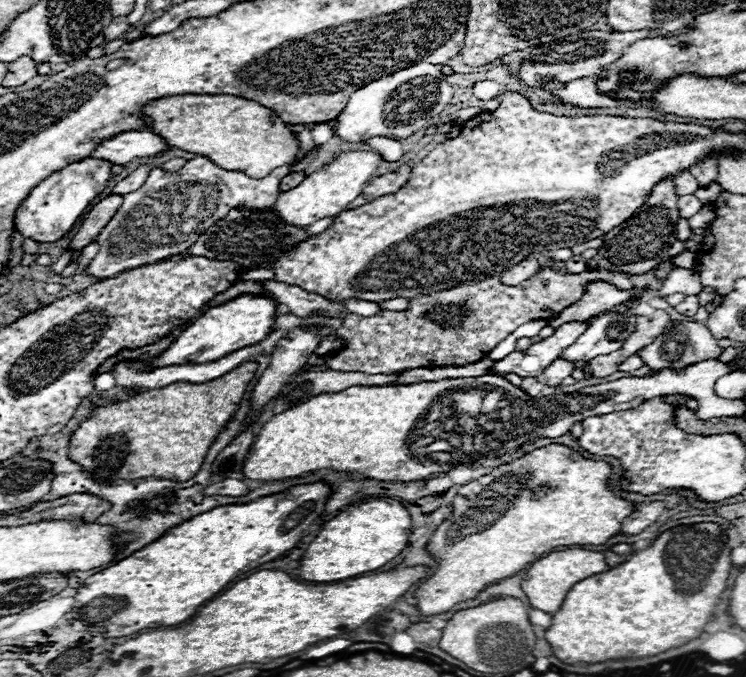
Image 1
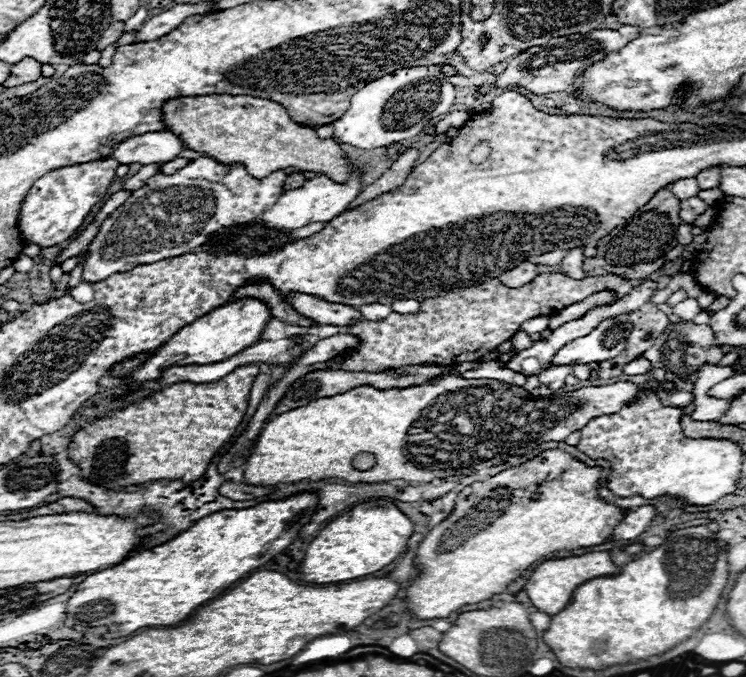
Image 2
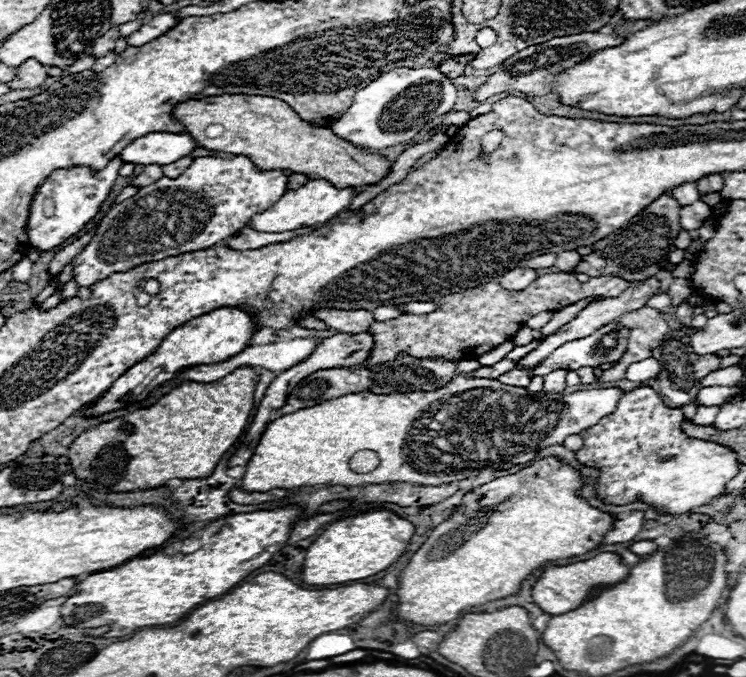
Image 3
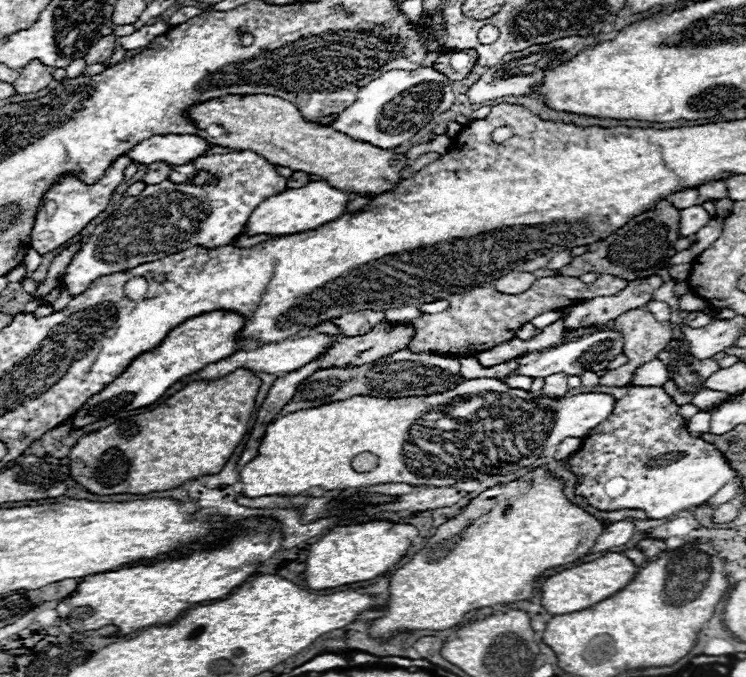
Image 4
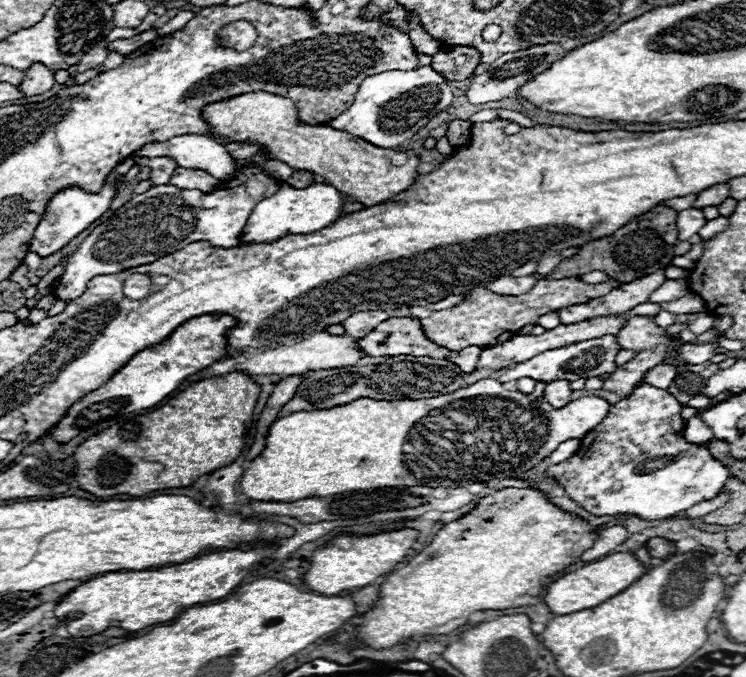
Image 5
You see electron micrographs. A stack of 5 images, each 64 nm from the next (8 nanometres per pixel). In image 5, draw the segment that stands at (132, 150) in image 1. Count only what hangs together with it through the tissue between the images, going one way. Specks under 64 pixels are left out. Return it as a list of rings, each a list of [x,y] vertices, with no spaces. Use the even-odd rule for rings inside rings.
[[[176,136],[168,142],[148,142],[148,146],[140,148],[134,156],[144,158],[172,158],[182,168],[198,168],[206,170],[218,180],[224,180],[236,172],[232,164],[232,156],[224,150],[220,142],[210,136]]]

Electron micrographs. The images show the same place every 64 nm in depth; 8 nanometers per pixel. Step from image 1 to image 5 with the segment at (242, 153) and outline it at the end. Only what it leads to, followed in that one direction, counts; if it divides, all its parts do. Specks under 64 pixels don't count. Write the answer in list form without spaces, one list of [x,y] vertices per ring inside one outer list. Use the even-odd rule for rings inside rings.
[[[250,92],[236,98],[212,102],[202,108],[204,120],[216,128],[216,140],[234,144],[254,144],[270,154],[272,160],[280,160],[294,170],[308,170],[320,174],[328,184],[344,194],[354,196],[358,202],[372,206],[390,200],[400,190],[406,190],[416,174],[418,156],[412,150],[412,158],[404,166],[392,166],[390,158],[396,154],[390,148],[376,148],[348,132],[334,130],[332,126],[310,126],[298,120],[296,106],[282,96],[268,92]]]

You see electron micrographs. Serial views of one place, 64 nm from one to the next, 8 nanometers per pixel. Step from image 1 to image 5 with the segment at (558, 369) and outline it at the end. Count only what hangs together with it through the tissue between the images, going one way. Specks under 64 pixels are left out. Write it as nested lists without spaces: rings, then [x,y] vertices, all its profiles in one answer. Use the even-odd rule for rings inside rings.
[[[552,380],[546,384],[546,390],[544,390],[544,400],[546,402],[552,402],[552,406],[564,406],[568,400],[570,400],[570,386],[566,380]]]

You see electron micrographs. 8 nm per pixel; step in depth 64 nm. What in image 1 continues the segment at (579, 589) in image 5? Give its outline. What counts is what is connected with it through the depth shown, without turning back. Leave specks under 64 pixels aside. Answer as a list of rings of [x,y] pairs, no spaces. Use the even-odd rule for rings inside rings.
[[[568,548],[568,550],[560,550],[560,552],[552,552],[548,554],[546,558],[540,558],[536,560],[524,580],[522,580],[522,590],[530,602],[532,608],[538,608],[538,610],[544,610],[544,612],[558,612],[568,590],[578,584],[580,580],[588,578],[588,576],[594,576],[598,572],[604,572],[608,570],[606,562],[604,562],[604,554],[602,552],[590,552],[590,550],[578,550],[578,548]]]

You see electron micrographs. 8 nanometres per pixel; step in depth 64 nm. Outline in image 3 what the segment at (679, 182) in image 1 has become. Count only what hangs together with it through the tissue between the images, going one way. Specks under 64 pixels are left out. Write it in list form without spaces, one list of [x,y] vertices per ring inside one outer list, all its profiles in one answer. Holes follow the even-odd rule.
[[[696,182],[680,184],[680,186],[672,188],[672,190],[670,190],[670,194],[678,200],[678,204],[680,204],[680,206],[684,206],[684,204],[692,204],[694,200],[698,200],[698,198],[700,198],[700,192],[698,192],[698,188],[696,188]]]

